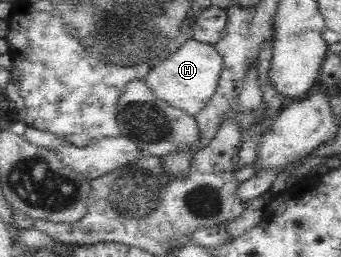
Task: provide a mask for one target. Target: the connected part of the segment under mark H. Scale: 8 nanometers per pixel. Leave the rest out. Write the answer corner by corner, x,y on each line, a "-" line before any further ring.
189,39
165,60
153,65
144,81
157,98
195,117
202,108
205,108
217,90
221,71
222,56
219,51
213,45

